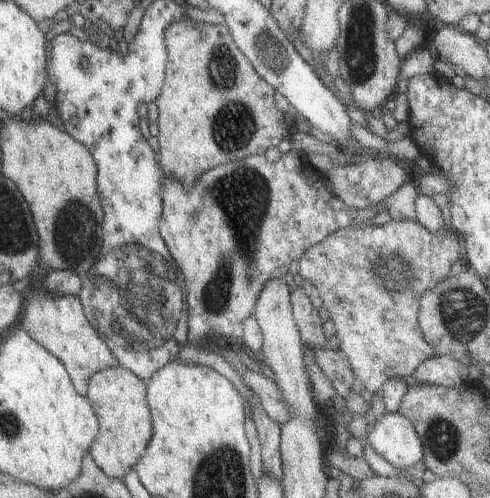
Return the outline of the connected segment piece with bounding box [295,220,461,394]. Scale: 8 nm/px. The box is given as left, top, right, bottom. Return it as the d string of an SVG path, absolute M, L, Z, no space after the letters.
M401 220L387 222L383 226L373 226L367 222L363 228L339 228L333 234L325 236L319 244L307 248L303 256L297 260L297 282L309 282L319 298L321 306L327 310L327 330L335 334L339 342L339 352L347 358L351 372L361 380L363 390L371 394L379 394L385 380L401 376L409 378L419 364L433 358L433 348L423 340L419 328L419 300L431 288L435 288L441 280L449 276L449 268L455 260L461 260L461 244L459 234L449 232L445 224L429 232L417 220Z

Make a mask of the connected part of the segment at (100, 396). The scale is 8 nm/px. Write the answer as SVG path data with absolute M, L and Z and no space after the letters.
M121 366L99 370L87 382L85 398L91 404L95 418L99 422L99 432L87 452L91 454L95 464L111 478L121 480L125 472L135 466L135 462L139 460L153 436L151 414L145 404L145 394L147 384Z

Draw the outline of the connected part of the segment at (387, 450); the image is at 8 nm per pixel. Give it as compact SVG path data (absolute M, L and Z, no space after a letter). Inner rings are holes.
M383 412L381 418L367 428L365 444L395 470L409 470L423 460L423 446L417 432L409 418L399 412Z

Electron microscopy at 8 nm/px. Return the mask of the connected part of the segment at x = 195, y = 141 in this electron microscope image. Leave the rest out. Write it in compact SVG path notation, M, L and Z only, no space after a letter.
M181 18L169 24L163 32L165 48L167 48L167 64L165 64L165 80L159 96L153 100L159 114L157 114L157 164L161 174L173 176L189 190L197 176L207 172L209 168L229 162L229 160L243 160L249 156L263 156L267 148L279 146L279 142L287 134L285 114L277 110L273 102L275 90L253 70L249 60L241 54L235 46L229 28L225 24L213 26L195 22L191 18Z

